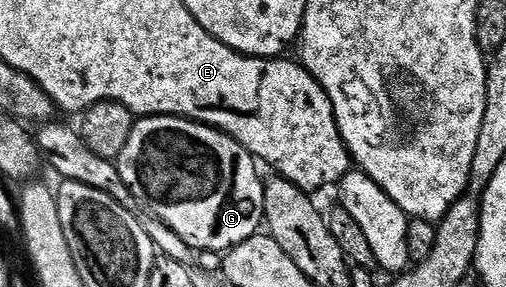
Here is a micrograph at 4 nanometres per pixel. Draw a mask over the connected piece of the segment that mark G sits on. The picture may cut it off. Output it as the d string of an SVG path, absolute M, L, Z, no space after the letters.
M147 116L138 119L131 130L131 138L127 138L127 146L123 146L123 154L115 163L123 182L127 182L127 190L131 190L134 201L138 205L142 204L148 215L157 216L167 226L171 226L171 230L175 230L175 234L179 234L179 238L183 238L183 242L187 242L195 250L201 251L202 248L205 252L224 254L229 249L239 246L239 242L247 242L247 238L258 235L262 227L265 218L263 210L265 185L263 176L257 173L258 161L239 142L235 142L227 133L219 131L218 128L212 128L210 124L201 124L198 120L187 120L183 116Z

